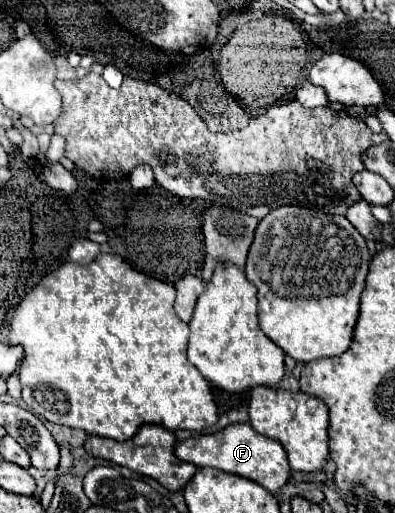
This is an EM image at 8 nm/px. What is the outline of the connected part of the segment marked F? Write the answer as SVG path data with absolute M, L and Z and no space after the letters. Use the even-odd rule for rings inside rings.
M231 424L215 434L191 436L183 442L177 442L175 454L181 460L191 462L195 466L209 466L209 468L217 468L223 472L231 472L231 474L249 478L249 480L261 484L263 488L267 488L269 492L277 492L281 486L285 486L293 472L287 462L287 454L283 450L281 442L255 432L249 424Z

